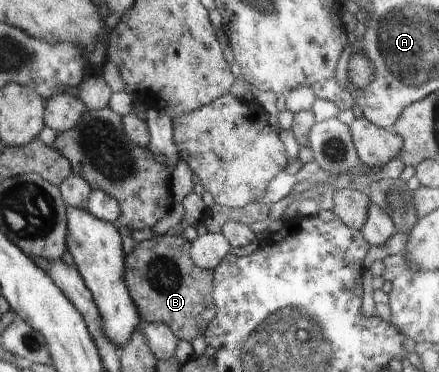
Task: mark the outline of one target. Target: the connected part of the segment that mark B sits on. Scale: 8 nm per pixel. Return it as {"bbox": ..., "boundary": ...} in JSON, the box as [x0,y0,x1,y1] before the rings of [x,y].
{"bbox":[124,233,217,343],"boundary":[[[180,233],[142,241],[125,257],[124,280],[143,324],[164,323],[178,340],[191,343],[205,335],[217,310],[211,295],[214,272],[202,270],[192,262],[190,247],[191,242]]]}

